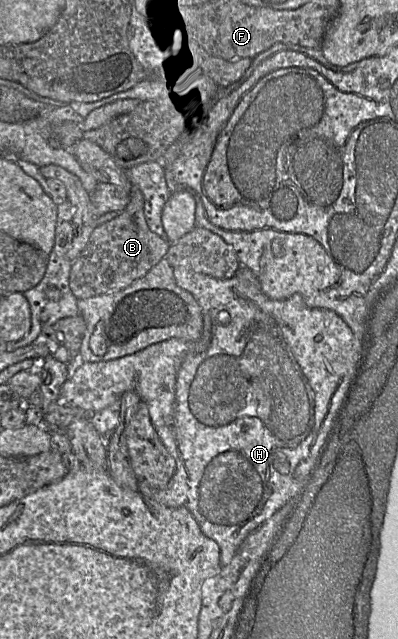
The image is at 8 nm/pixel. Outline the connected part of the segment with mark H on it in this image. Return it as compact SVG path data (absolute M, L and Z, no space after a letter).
M174 268L176 283L190 292L198 302L203 314L203 331L197 341L172 338L151 345L136 353L114 360L101 362L84 362L62 385L60 397L63 402L83 409L87 414L96 413L119 400L126 391L139 394L149 409L152 424L159 438L176 461L176 471L165 489L152 488L147 482L138 480L139 492L161 505L167 507L184 507L192 514L205 536L214 540L220 549L221 568L233 559L244 539L288 501L296 500L304 489L316 465L321 450L327 440L332 423L341 409L347 392L354 378L355 371L362 359L358 340L346 322L334 311L312 308L305 304L299 294L282 300L266 296L261 286L251 285L247 280L219 279L190 268Z

